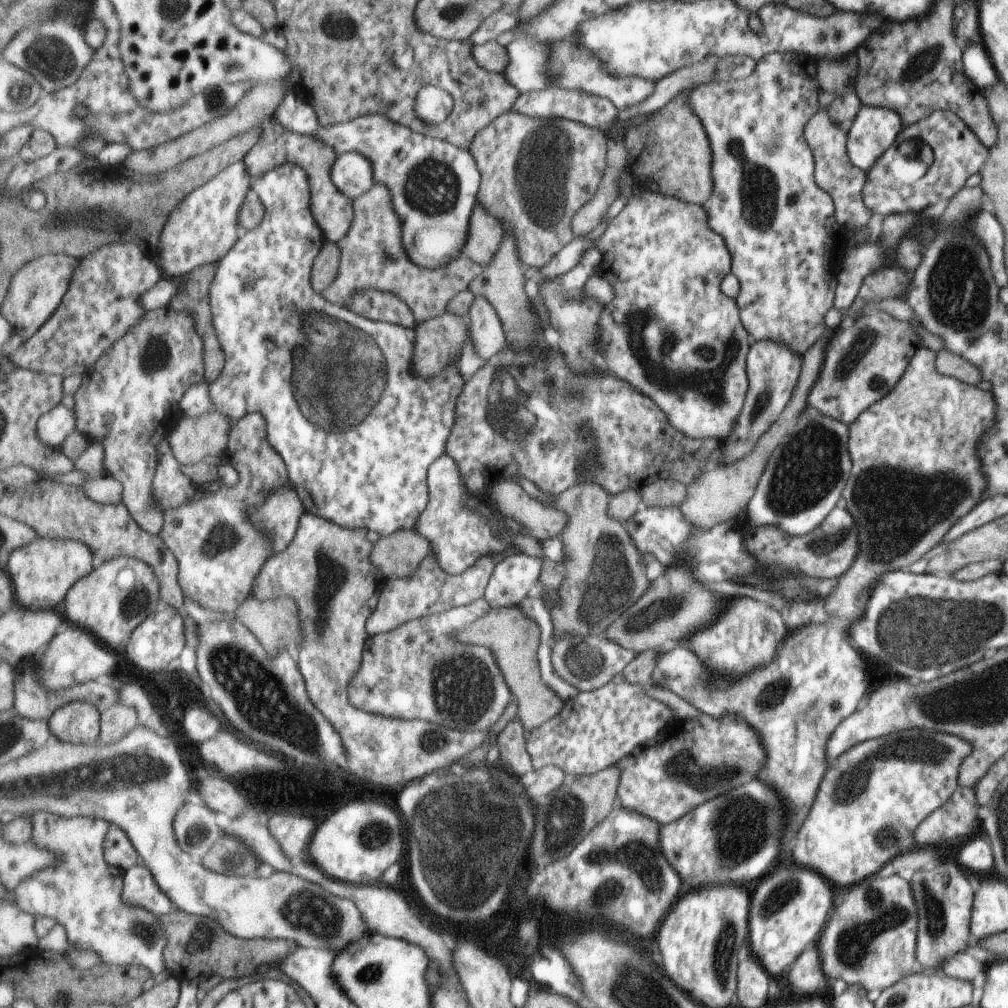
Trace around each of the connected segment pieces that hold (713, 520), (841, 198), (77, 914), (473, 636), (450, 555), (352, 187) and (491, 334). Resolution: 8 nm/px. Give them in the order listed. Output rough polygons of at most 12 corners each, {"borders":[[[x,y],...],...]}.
{"borders":[[[832,333],[805,350],[787,412],[743,458],[708,464],[678,510],[695,530],[736,525],[767,459],[807,406]],[[820,108],[805,127],[814,182],[855,231],[872,213],[866,174],[850,164],[846,133]],[[39,812],[35,844],[59,864],[17,906],[63,924],[73,948],[165,971],[162,918],[123,900],[110,823]],[[518,606],[457,632],[495,652],[524,728],[561,713],[541,681],[541,630]],[[446,452],[428,472],[431,500],[416,530],[440,568],[463,574],[511,542],[471,508]],[[359,152],[338,155],[333,181],[350,198],[375,186],[374,165]],[[487,298],[468,316],[472,345],[489,361],[508,348],[503,322]]]}

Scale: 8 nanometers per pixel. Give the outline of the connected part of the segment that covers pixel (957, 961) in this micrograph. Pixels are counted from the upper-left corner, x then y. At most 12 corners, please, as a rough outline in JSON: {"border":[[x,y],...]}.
{"border":[[966,952],[947,958],[936,970],[969,982],[971,1005],[978,1007],[984,964]]}

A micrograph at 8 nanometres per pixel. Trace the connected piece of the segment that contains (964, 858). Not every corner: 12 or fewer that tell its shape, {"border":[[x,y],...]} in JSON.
{"border":[[983,838],[957,848],[957,864],[973,874],[993,870]]}

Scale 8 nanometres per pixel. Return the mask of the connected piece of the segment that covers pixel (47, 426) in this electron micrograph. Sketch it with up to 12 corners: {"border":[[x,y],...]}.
{"border":[[60,404],[39,420],[39,438],[60,448],[78,429],[77,412]]}

